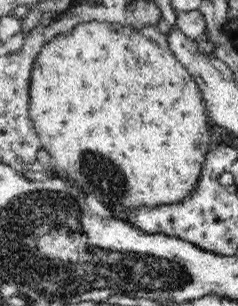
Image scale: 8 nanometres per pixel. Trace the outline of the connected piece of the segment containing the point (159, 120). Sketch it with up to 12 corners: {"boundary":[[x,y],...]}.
{"boundary":[[87,22],[37,57],[57,170],[121,213],[197,194],[203,93]]}

